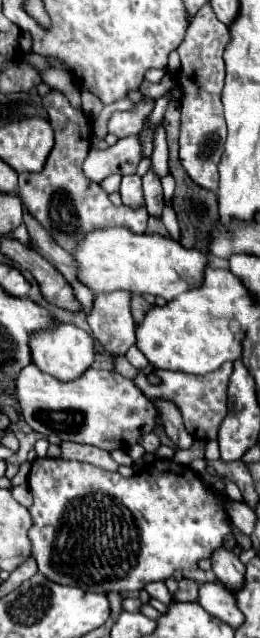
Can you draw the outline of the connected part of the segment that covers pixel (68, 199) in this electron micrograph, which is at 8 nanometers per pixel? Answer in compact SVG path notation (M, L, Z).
M58 90L44 96L42 102L50 116L56 144L42 172L20 174L20 184L16 194L22 200L28 214L36 218L42 224L42 228L52 236L52 240L70 254L74 252L74 246L78 246L78 242L82 242L82 238L90 230L128 226L128 230L132 232L138 232L138 234L144 232L148 222L146 206L140 206L140 208L132 208L126 204L114 206L108 198L108 192L102 190L100 184L90 182L82 174L82 162L86 160L86 154L90 150L90 130L92 130L90 118L84 112L74 110L66 100L66 96Z

